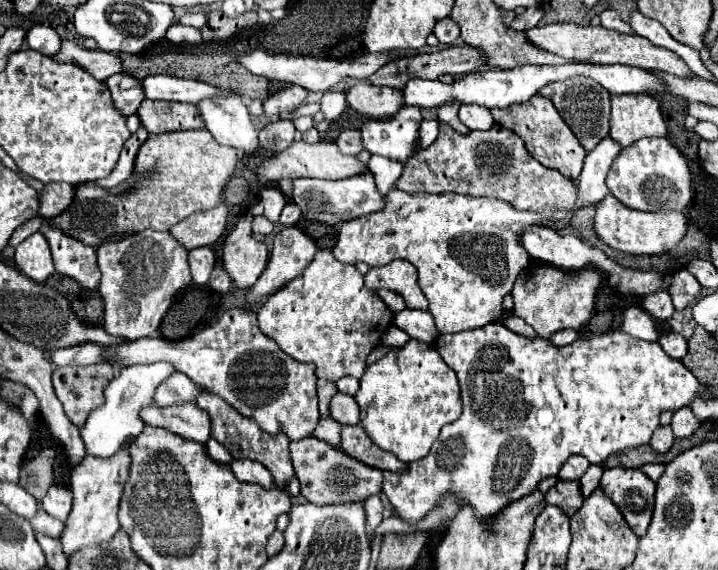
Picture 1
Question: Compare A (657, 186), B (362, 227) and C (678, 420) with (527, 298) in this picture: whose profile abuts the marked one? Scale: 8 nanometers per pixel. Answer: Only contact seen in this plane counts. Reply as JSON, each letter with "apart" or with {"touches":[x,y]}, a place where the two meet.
{"A":"apart","B":{"touches":[518,275]},"C":"apart"}

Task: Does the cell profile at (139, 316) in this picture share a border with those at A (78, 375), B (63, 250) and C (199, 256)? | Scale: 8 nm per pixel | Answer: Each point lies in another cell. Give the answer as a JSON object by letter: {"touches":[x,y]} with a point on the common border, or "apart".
{"A":"apart","B":{"touches":[98,268]},"C":{"touches":[189,268]}}

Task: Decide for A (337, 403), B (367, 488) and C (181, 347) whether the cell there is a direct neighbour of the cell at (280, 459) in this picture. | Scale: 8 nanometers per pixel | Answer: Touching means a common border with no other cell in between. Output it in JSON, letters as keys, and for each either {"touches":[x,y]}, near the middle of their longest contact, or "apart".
{"A":"apart","B":{"touches":[290,459]},"C":{"touches":[246,416]}}

